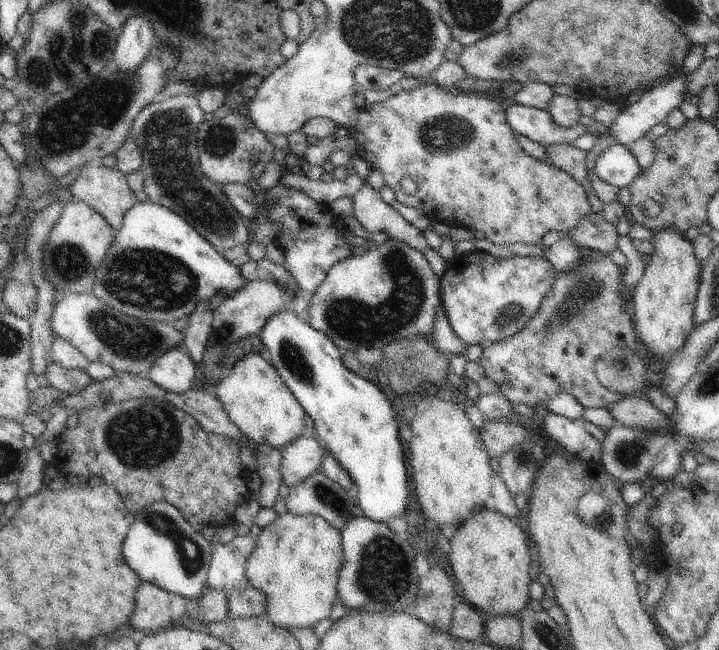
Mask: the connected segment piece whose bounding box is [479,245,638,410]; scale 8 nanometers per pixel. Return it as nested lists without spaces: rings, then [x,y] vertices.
[[[581,248],[580,268],[574,272],[558,272],[554,276],[554,285],[544,296],[536,316],[526,324],[526,328],[507,340],[493,343],[483,350],[479,364],[484,368],[485,377],[492,379],[499,386],[499,393],[512,403],[524,404],[531,408],[546,405],[548,400],[561,392],[573,395],[584,408],[604,408],[610,410],[612,404],[618,404],[626,396],[606,390],[598,381],[595,365],[598,358],[619,347],[631,349],[636,346],[638,334],[632,327],[632,318],[625,312],[623,299],[624,269],[616,266],[610,255],[594,248]]]

